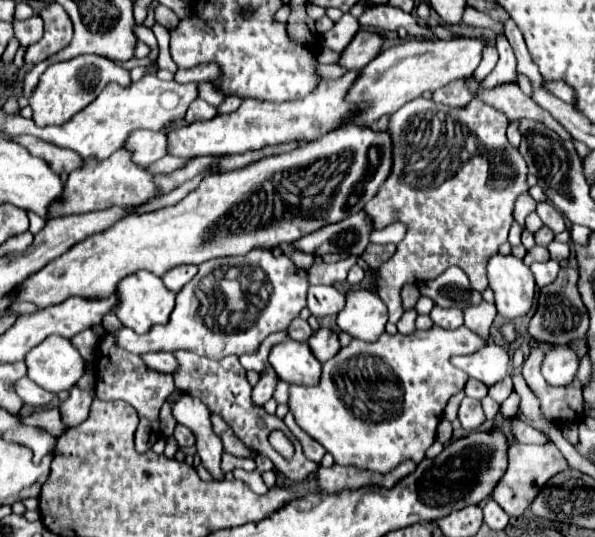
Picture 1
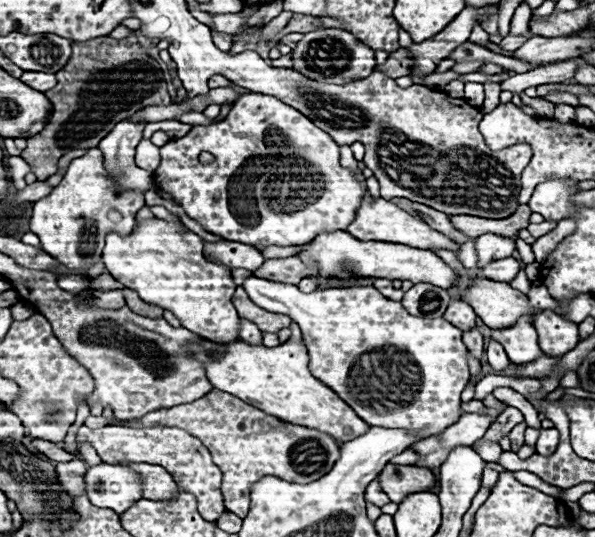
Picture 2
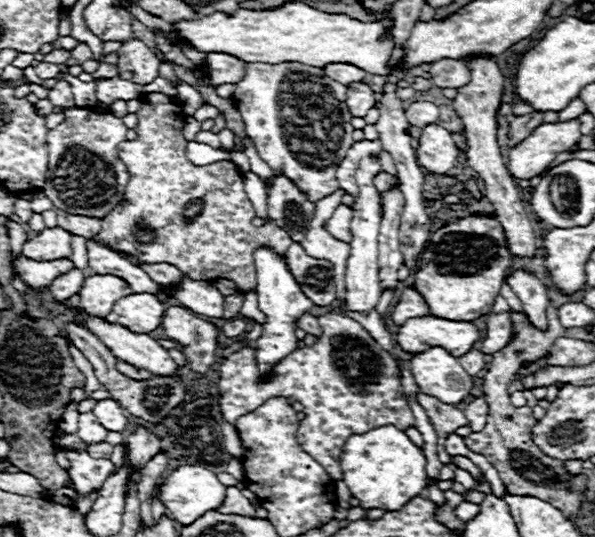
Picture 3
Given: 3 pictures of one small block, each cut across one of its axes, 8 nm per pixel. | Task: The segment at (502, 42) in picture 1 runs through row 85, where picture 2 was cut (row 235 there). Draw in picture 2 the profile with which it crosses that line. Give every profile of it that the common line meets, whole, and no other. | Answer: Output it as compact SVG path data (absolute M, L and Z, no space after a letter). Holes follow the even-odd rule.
M484 234L476 240L478 250L478 266L486 266L490 258L508 258L516 250L516 240L498 236L498 234Z

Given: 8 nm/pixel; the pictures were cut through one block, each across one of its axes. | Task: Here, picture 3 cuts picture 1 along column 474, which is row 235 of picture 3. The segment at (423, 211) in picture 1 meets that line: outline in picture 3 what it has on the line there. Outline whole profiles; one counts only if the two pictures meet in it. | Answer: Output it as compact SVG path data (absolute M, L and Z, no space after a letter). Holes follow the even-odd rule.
M160 92L146 94L142 98L142 108L136 114L138 114L138 126L134 130L138 138L122 142L118 146L118 156L130 172L130 182L126 186L126 194L120 206L112 210L106 218L102 218L102 230L98 234L100 240L114 250L136 256L140 262L172 264L194 280L226 278L232 280L242 292L254 290L256 288L256 274L252 260L254 250L258 246L274 246L274 250L282 250L282 254L286 254L292 242L286 230L282 230L270 220L264 226L252 224L256 212L244 192L244 178L236 164L224 160L224 162L214 162L210 166L194 166L186 158L188 142L182 136L184 114L180 104L174 102L174 98L164 96Z

